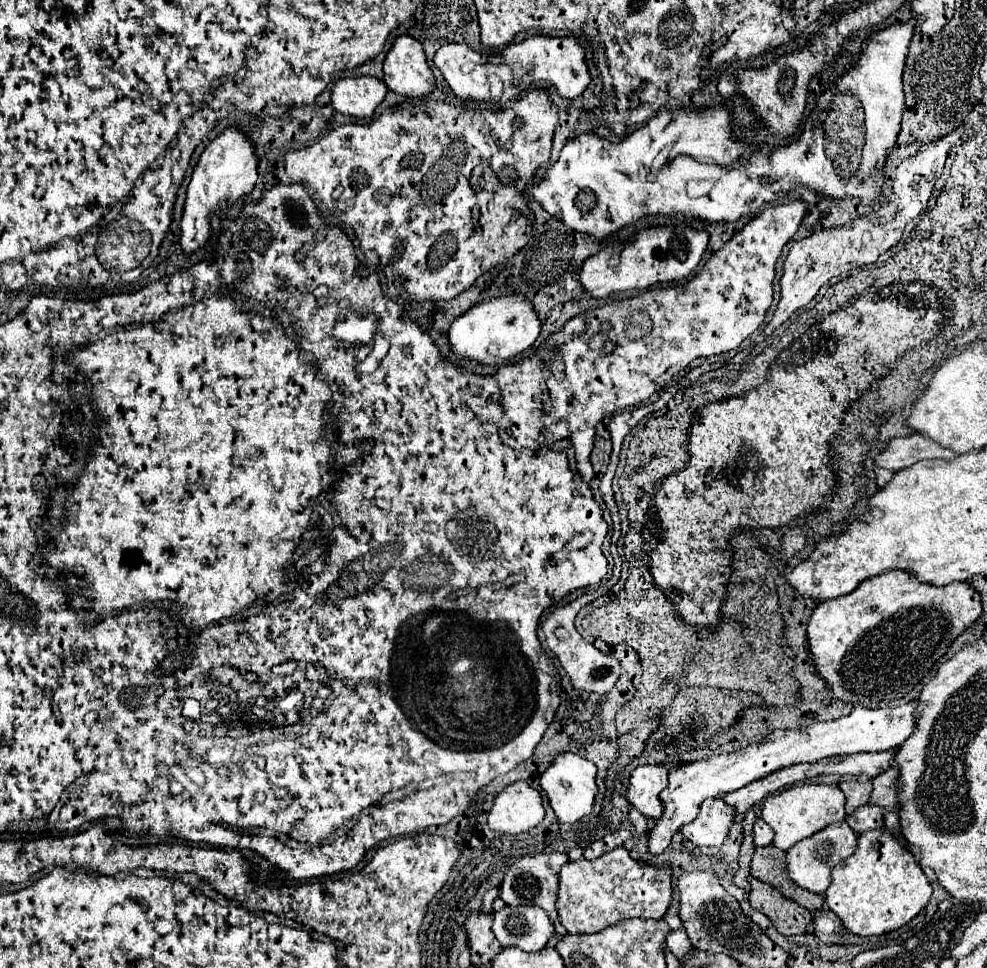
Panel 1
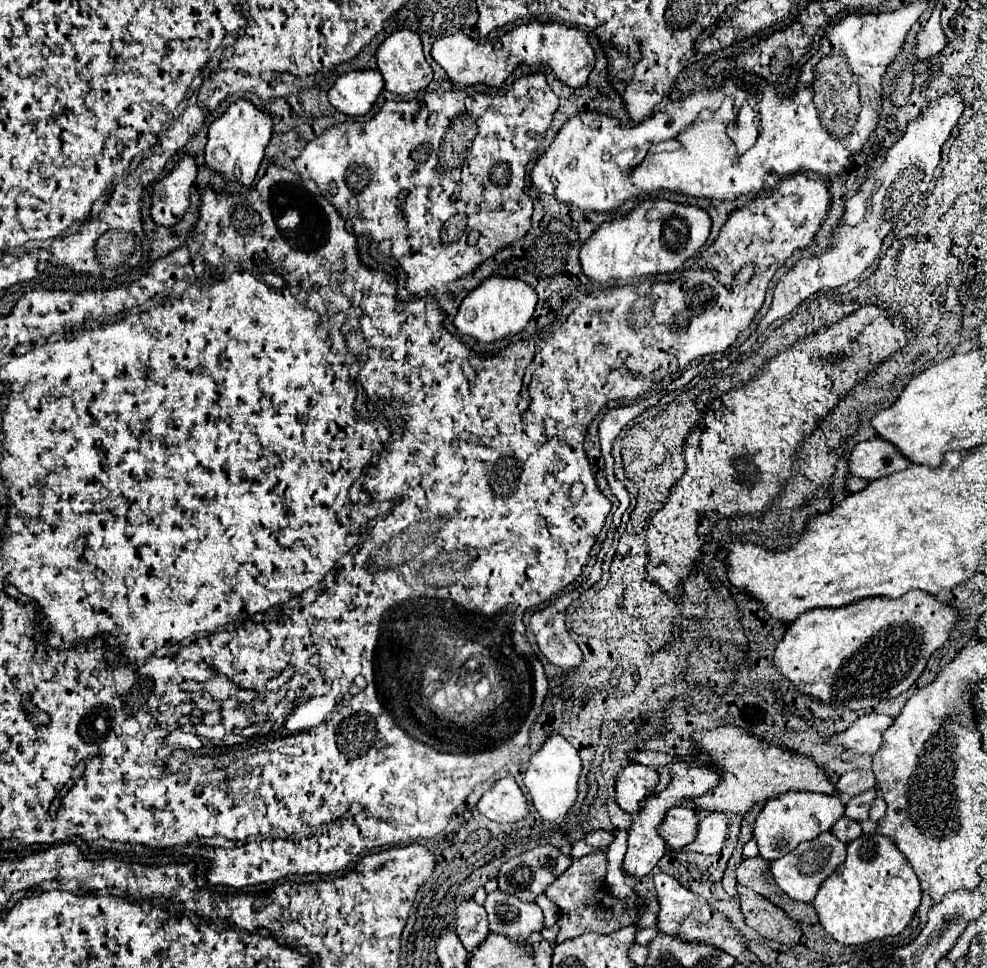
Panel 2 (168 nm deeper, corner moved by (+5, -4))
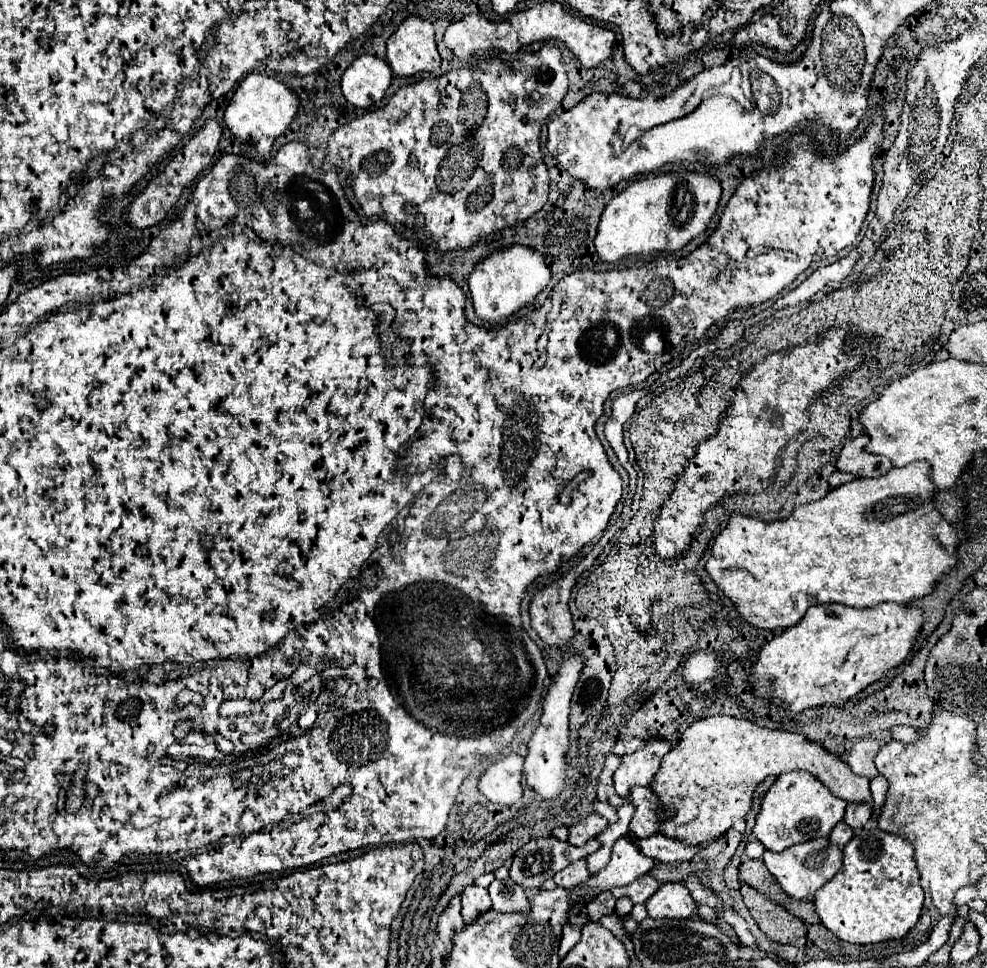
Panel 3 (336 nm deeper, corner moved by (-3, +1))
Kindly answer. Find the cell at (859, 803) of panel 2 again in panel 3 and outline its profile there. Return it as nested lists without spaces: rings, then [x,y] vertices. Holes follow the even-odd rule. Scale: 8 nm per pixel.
[[[848,804],[846,806],[846,816],[844,816],[844,822],[856,830],[856,828],[862,828],[868,818],[872,814],[872,804]]]

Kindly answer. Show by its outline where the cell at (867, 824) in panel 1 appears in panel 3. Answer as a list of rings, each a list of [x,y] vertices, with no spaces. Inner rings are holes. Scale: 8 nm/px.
[[[842,820],[842,822],[838,822],[838,824],[834,826],[834,830],[830,832],[828,840],[830,840],[830,844],[834,844],[834,846],[838,846],[838,848],[844,848],[844,846],[850,842],[852,834],[854,834],[852,828],[846,826],[846,822]]]

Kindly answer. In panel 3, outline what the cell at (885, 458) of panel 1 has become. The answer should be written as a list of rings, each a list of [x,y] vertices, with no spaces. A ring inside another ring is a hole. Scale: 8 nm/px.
[[[860,434],[852,442],[848,442],[840,450],[840,454],[836,458],[836,470],[854,474],[856,478],[878,478],[878,476],[884,476],[892,468],[890,460],[884,458],[884,456],[876,456],[876,454],[864,452],[866,444],[868,444],[868,436],[866,434]]]

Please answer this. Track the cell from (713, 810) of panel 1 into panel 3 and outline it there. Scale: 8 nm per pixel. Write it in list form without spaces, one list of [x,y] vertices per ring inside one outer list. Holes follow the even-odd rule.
[[[636,786],[634,790],[630,790],[630,798],[628,798],[636,812],[632,816],[632,822],[628,826],[630,834],[634,834],[636,838],[648,838],[654,836],[658,832],[658,816],[662,814],[662,810],[658,810],[658,800],[654,794],[650,794],[650,788],[642,788]]]

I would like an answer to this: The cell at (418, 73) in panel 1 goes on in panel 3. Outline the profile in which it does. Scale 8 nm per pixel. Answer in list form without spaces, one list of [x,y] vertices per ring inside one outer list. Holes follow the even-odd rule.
[[[408,16],[388,38],[388,64],[396,76],[414,76],[440,68],[434,26],[420,16]]]

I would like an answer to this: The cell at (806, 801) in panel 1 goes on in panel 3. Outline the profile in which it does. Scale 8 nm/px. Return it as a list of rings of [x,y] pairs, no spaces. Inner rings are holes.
[[[804,770],[788,772],[776,778],[776,782],[766,792],[760,812],[754,824],[754,836],[764,844],[770,852],[782,852],[798,842],[814,840],[820,836],[828,836],[836,822],[844,818],[846,802],[836,798],[818,778]]]

